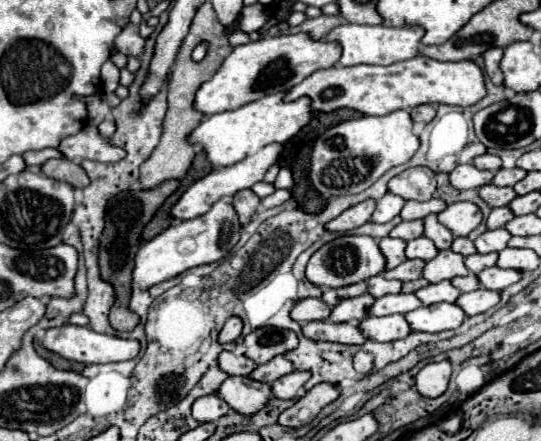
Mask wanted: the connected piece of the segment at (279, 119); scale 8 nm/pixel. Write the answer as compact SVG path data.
M269 94L263 96L251 104L245 104L237 110L205 116L201 124L189 134L189 144L199 144L207 160L211 162L213 168L225 168L241 162L243 158L251 156L259 148L279 142L285 144L289 138L293 138L307 122L311 120L311 108L309 108L309 98L301 98L295 102L285 102L283 94Z

